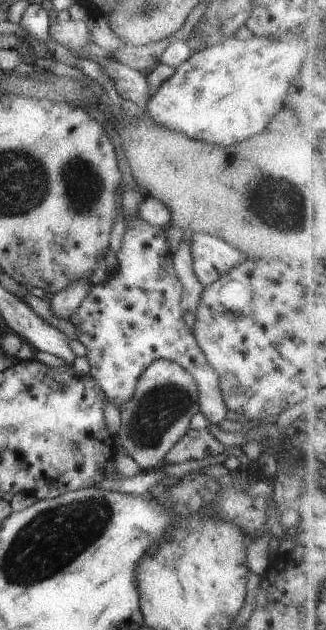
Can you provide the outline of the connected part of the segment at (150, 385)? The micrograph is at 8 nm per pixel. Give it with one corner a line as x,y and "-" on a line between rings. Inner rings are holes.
154,360
138,377
132,396
119,406
121,421
115,432
115,446
139,464
140,472
159,468
165,463
166,453
187,433
192,416
200,412
198,401
198,384
186,368
176,361

